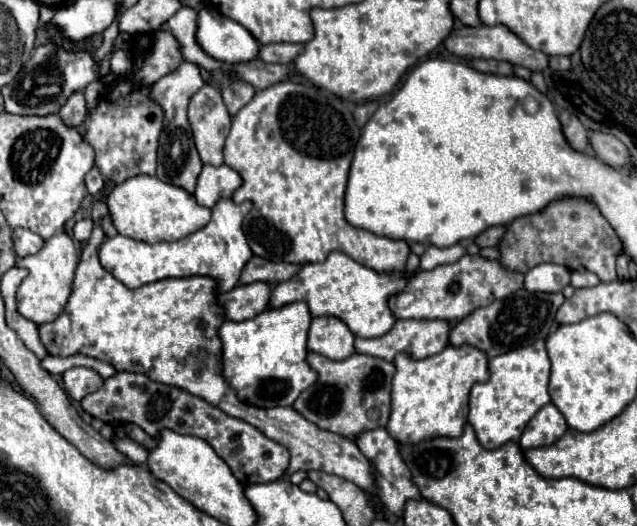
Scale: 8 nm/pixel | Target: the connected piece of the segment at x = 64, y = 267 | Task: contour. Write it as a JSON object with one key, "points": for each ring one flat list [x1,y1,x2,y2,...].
{"points":[[56,233,54,237,46,239,44,245,40,247,38,253,20,257,16,261,16,267,22,267,28,271,24,281,18,287,16,299,18,299,18,311,34,321,36,325,54,321,66,307,66,301,72,291,72,281,74,281,74,269,78,265,78,249,74,241,66,233]]}

